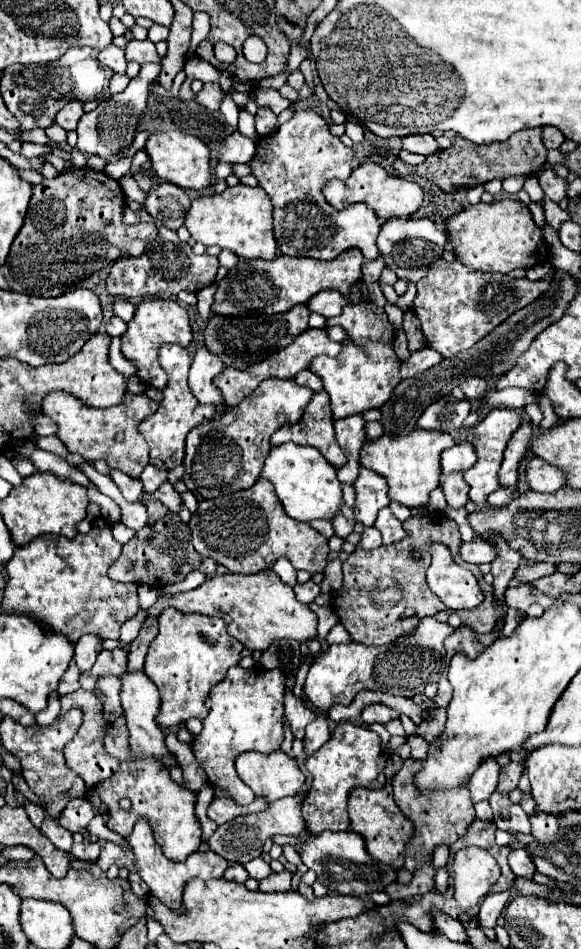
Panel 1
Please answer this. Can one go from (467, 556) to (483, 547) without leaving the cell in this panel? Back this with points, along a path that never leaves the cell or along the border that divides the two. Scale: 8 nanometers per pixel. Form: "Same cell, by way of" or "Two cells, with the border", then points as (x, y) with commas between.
Same cell, by way of (468, 557)

